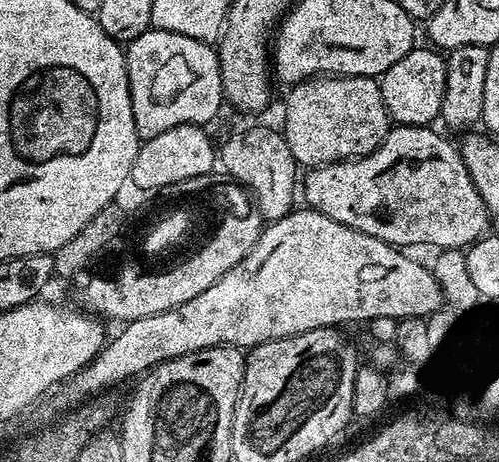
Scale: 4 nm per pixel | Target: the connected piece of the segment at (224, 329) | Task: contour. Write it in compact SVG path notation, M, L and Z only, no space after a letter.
M292 209L285 217L268 222L260 230L259 239L249 254L233 265L229 273L209 285L205 293L193 297L193 301L185 301L185 305L177 305L177 309L128 323L116 339L108 338L93 359L54 388L50 399L52 409L59 411L55 413L66 412L72 405L106 392L111 389L107 387L123 382L130 375L142 376L164 359L176 359L206 347L250 349L259 343L293 337L318 327L338 328L339 323L366 324L377 317L398 320L418 315L426 317L444 306L441 289L426 262L418 263L407 256L410 254L406 250L369 237L369 233L349 229L349 225L341 225L341 221L333 221L333 217L325 217L320 211L299 210Z

